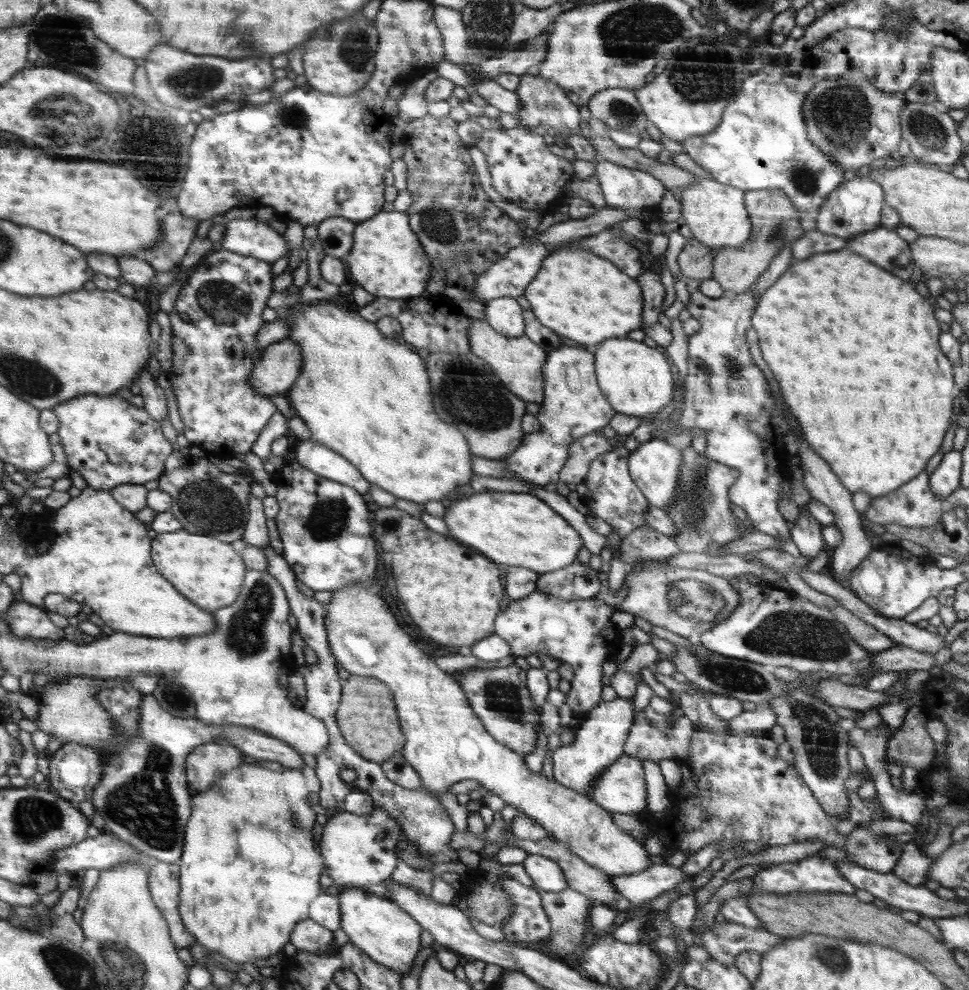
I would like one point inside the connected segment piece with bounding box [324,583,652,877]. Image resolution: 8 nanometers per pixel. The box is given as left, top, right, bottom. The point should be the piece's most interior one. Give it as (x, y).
(447, 743)

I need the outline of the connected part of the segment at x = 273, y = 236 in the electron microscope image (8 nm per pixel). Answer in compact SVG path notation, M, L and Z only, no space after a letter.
M256 219L232 220L226 225L222 248L244 256L276 262L286 254L284 238L274 227L260 224Z

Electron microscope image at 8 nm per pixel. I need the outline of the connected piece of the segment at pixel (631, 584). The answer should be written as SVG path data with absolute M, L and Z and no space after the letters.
M636 561L624 584L628 588L621 610L671 630L686 638L696 638L714 625L724 623L740 605L741 592L734 590L726 578L704 569L673 566L664 561Z

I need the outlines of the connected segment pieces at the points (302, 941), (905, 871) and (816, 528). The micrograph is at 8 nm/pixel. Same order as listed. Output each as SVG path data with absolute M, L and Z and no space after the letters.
M312 919L303 920L295 926L289 940L299 951L328 955L335 944L333 931Z
M915 841L902 843L901 856L893 867L894 875L911 885L922 884L934 858L926 856Z
M799 509L799 517L794 522L795 527L791 532L791 540L796 549L798 549L799 556L815 559L820 551L822 551L825 543L821 535L822 524L820 524L807 509Z

